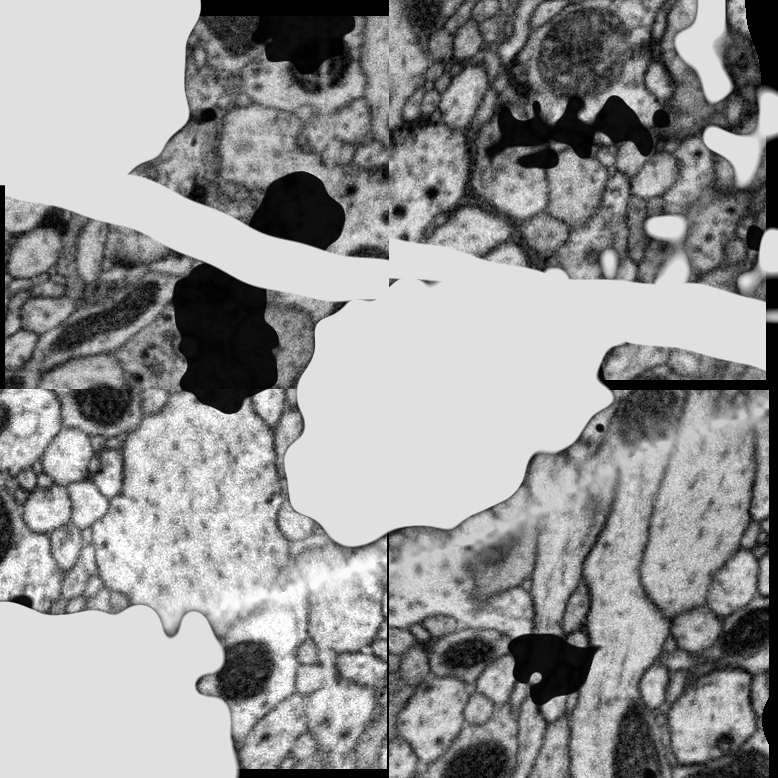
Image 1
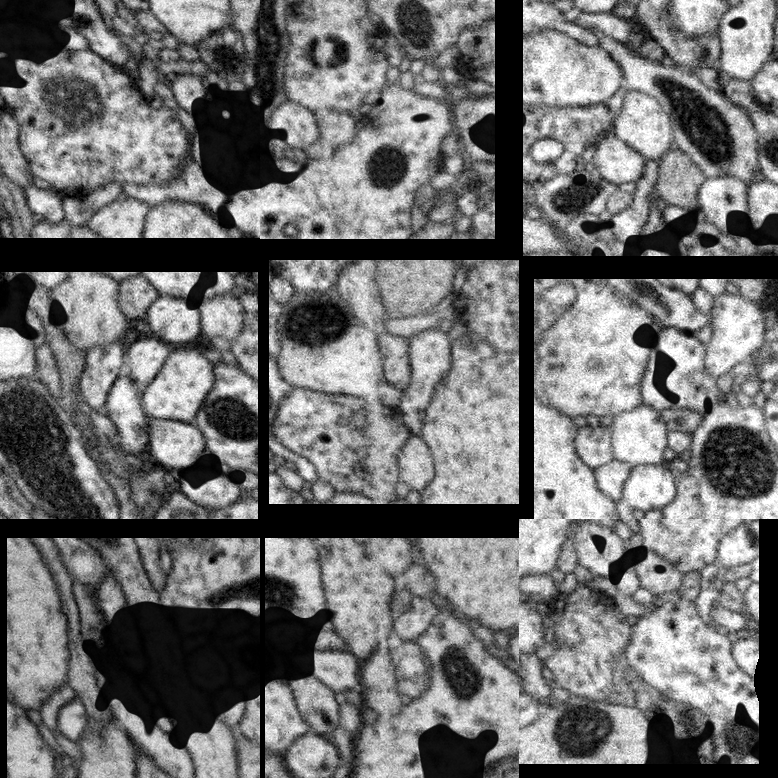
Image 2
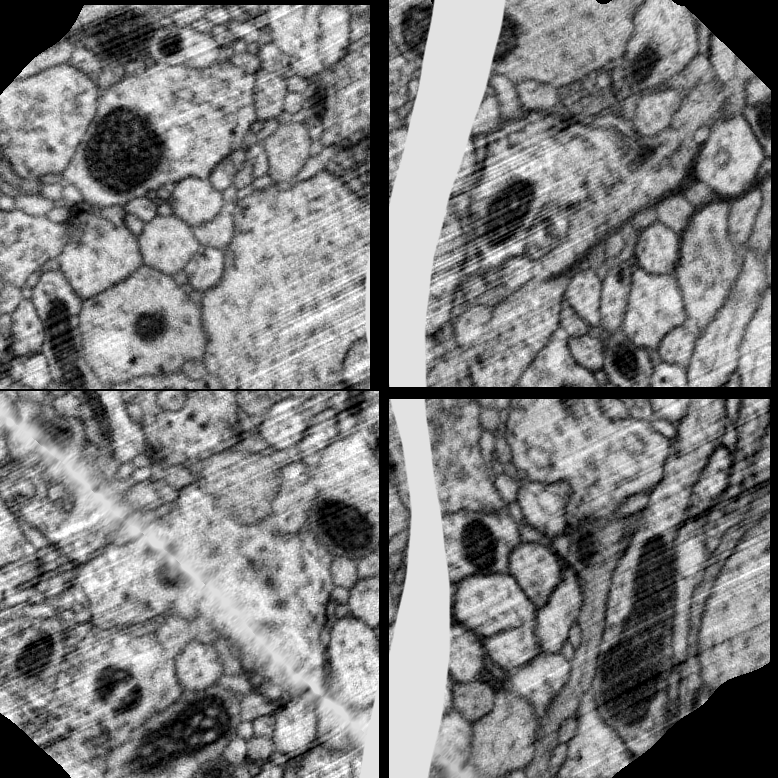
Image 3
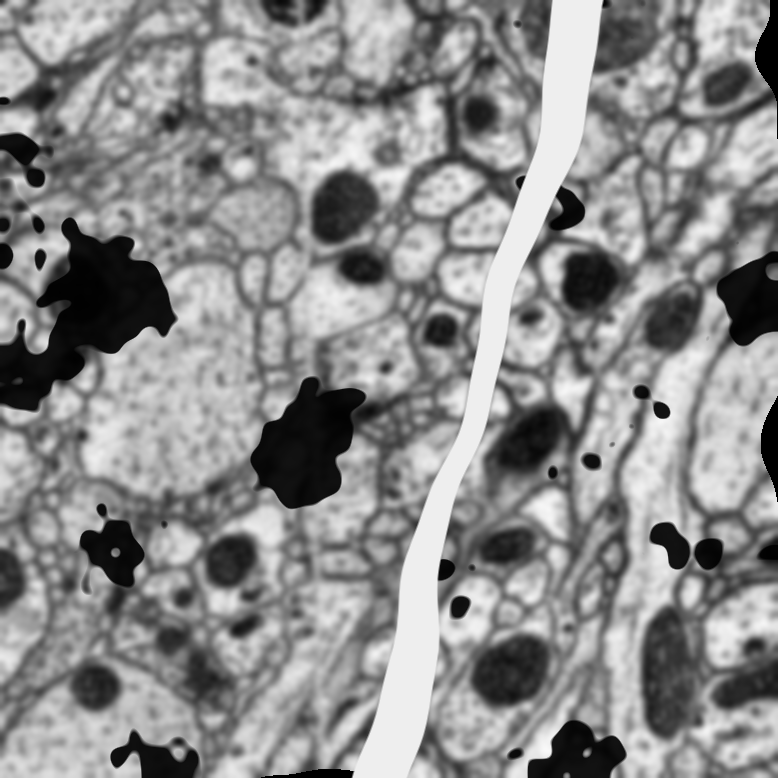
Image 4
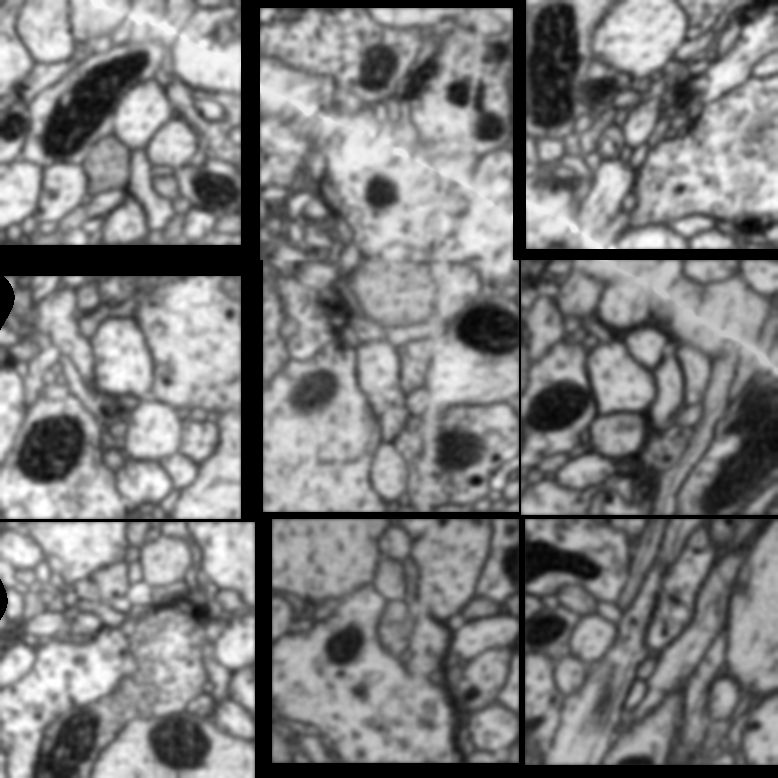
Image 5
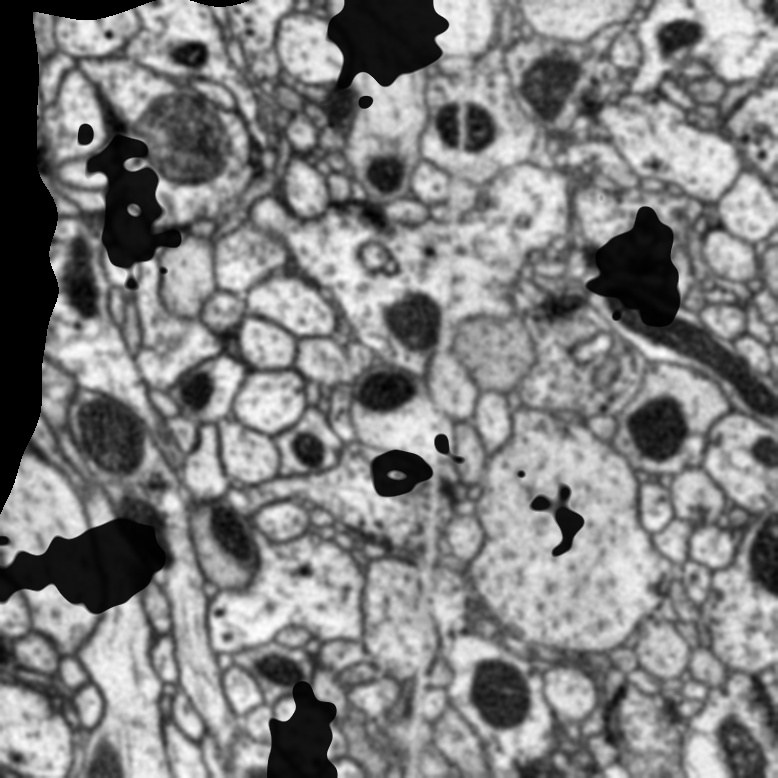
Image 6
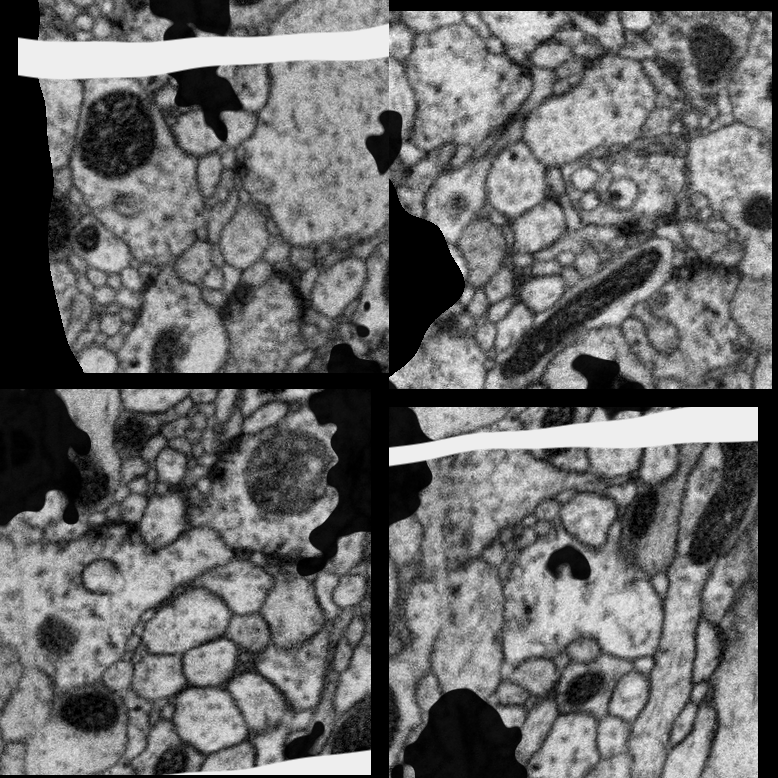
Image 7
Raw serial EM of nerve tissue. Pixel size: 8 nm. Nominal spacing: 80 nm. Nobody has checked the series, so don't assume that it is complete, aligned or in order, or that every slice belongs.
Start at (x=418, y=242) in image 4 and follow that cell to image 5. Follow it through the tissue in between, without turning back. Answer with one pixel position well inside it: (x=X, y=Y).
(x=579, y=296)

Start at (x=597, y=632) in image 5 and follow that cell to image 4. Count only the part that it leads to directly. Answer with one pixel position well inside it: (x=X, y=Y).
(x=529, y=585)

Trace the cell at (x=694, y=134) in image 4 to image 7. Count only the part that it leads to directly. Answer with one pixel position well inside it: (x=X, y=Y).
(x=350, y=593)

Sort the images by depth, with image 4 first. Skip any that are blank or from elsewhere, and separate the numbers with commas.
4, 1, 6, 7, 3, 2, 5

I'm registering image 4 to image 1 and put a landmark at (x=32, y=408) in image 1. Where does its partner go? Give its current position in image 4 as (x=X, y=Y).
(x=11, y=309)

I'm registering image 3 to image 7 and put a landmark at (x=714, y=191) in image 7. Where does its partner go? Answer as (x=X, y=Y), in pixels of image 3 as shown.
(x=134, y=556)

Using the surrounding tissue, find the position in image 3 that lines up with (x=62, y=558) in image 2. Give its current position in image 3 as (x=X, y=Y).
(x=696, y=583)

